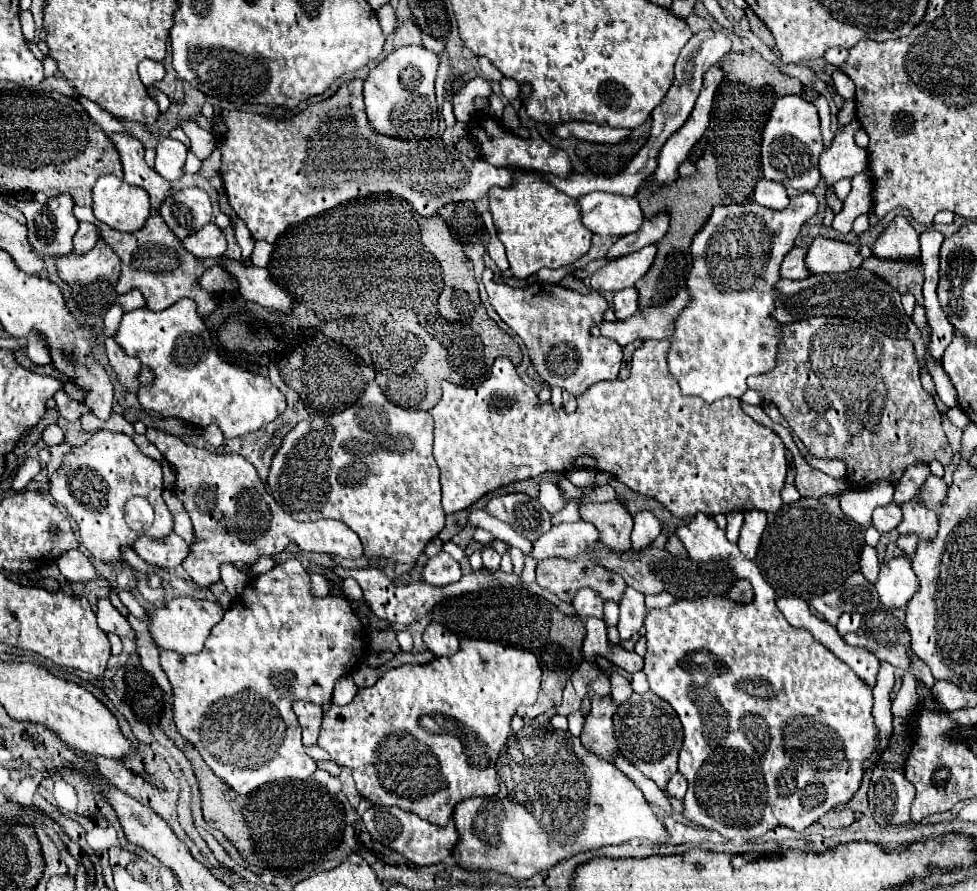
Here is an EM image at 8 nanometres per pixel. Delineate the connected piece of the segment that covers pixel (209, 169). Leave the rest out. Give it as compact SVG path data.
M216 136L216 146L214 146L214 150L212 150L210 158L208 158L208 160L204 160L204 166L202 166L202 170L198 172L198 176L212 178L212 176L216 176L216 174L218 174L218 170L220 170L220 158L222 158L218 144L220 144L220 138Z

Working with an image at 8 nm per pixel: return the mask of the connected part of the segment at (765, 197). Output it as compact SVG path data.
M760 180L754 190L754 200L770 210L784 210L786 208L786 188L780 186L780 182L768 182Z

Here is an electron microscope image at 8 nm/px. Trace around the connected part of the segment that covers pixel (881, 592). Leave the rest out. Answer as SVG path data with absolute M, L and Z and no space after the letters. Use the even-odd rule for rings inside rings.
M896 556L882 564L876 590L884 606L904 608L916 592L916 586L916 574L906 556Z

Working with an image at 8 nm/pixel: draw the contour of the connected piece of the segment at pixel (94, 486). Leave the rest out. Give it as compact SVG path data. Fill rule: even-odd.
M102 430L92 434L84 446L70 450L64 456L62 466L50 478L50 494L78 522L82 544L102 562L120 562L120 546L130 546L142 534L150 538L166 538L168 532L172 532L172 514L168 514L162 500L162 466L142 454L126 434ZM132 496L146 498L154 508L156 516L152 528L146 532L130 530L122 516L124 504Z

